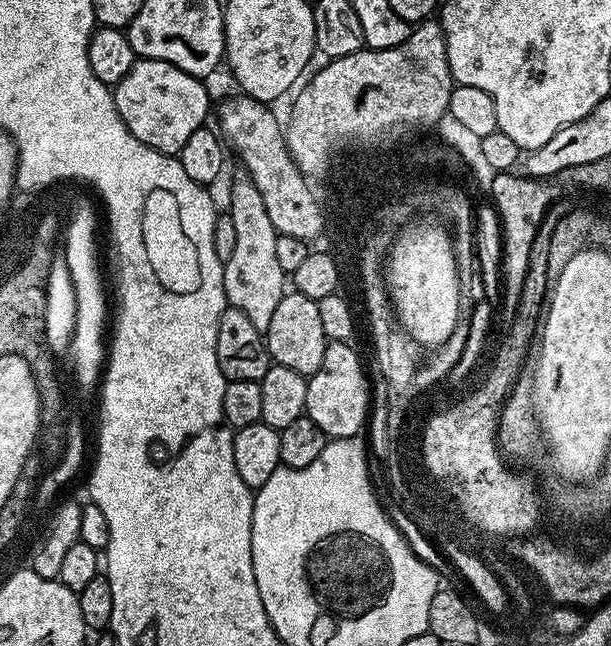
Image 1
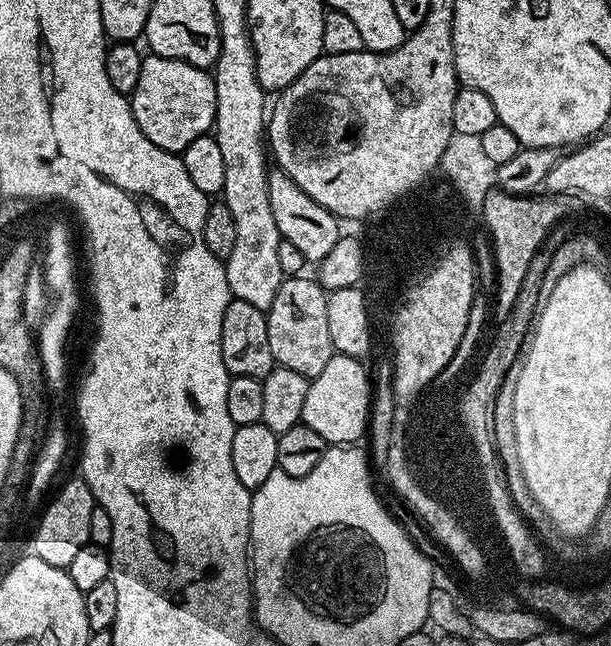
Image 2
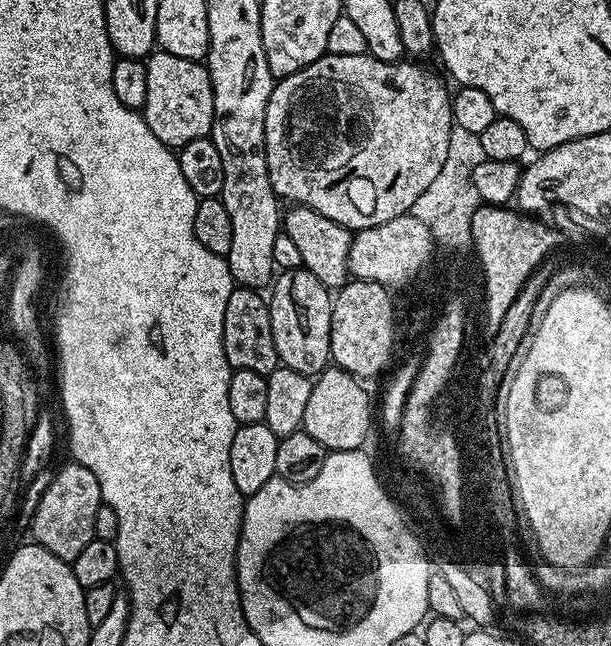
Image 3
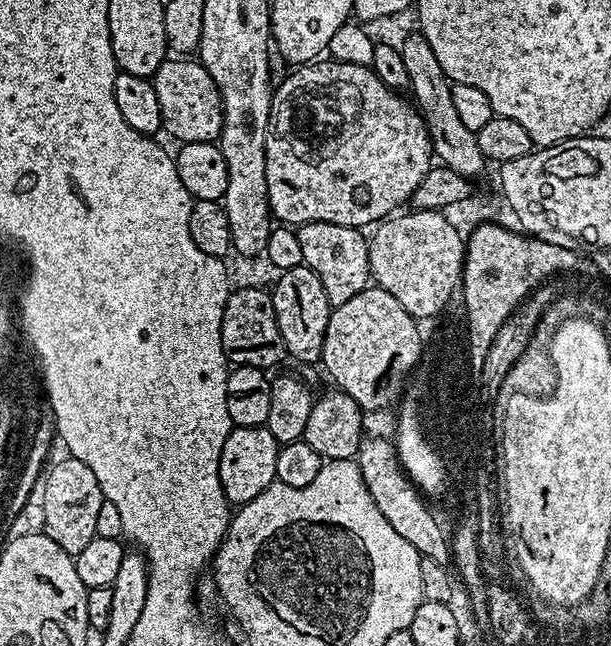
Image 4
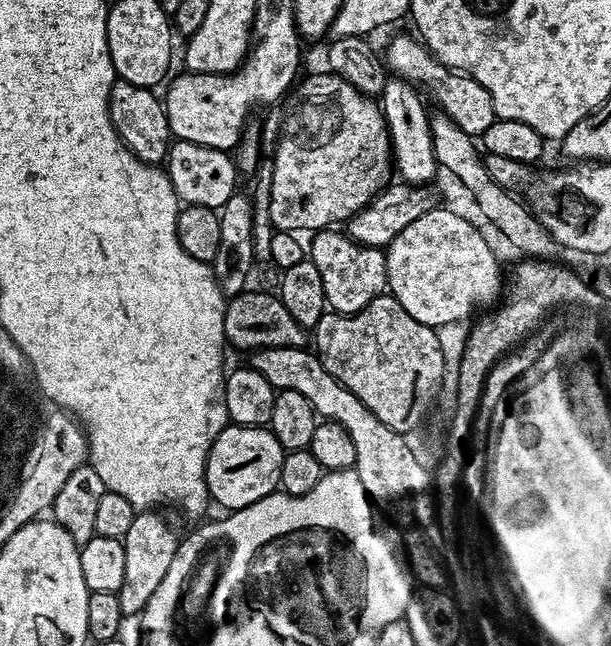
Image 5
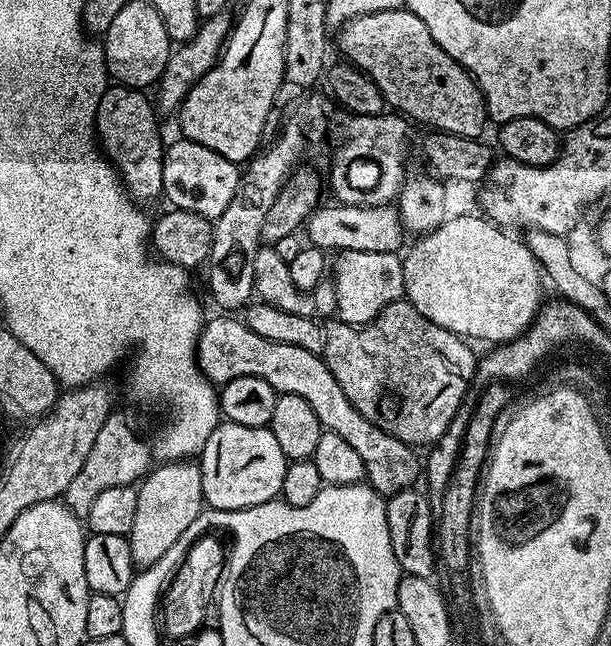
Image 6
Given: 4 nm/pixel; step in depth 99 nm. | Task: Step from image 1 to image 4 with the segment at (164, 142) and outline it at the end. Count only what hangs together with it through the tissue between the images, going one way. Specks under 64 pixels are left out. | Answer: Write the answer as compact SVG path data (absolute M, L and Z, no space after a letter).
M166 58L151 82L158 94L158 110L162 110L165 133L168 131L180 144L219 141L224 125L224 103L214 78L210 78L203 64L192 58Z

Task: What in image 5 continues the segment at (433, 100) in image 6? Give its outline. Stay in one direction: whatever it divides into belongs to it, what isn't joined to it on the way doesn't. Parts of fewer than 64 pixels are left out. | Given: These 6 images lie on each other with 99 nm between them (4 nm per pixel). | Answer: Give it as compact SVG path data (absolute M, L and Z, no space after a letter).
M415 35L412 36L396 36L389 42L388 49L382 52L387 71L401 76L401 81L419 86L429 97L432 95L439 111L445 112L455 124L462 126L466 134L478 138L498 118L494 102L490 102L490 94L481 84L474 82L474 78L440 63Z

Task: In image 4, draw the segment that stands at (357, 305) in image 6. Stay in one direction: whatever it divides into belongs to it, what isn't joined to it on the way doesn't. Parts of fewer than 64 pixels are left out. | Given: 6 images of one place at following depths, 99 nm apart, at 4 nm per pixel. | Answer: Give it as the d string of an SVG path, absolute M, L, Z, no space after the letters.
M310 222L299 225L296 233L298 243L302 245L303 264L318 274L322 290L326 290L326 298L333 308L342 306L342 302L350 302L354 294L369 287L372 275L368 257L369 237L361 229L338 226L334 222Z

